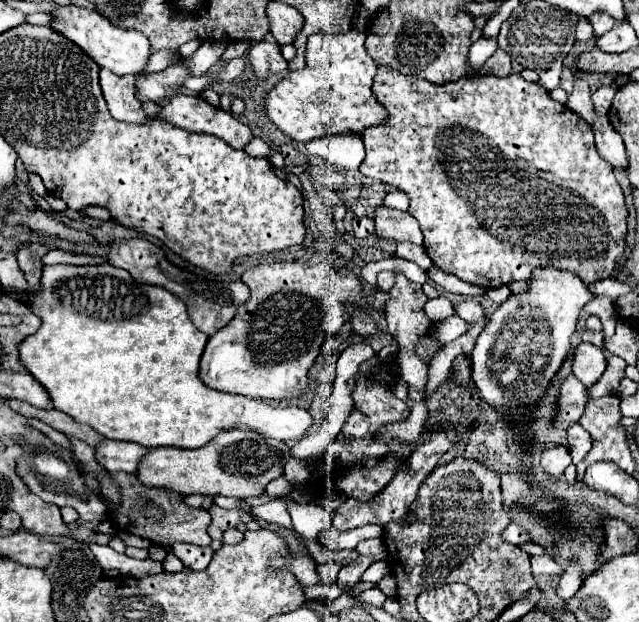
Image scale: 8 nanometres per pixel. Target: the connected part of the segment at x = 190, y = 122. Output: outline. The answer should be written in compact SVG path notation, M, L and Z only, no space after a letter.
M176 95L176 97L172 97L170 101L166 101L166 103L162 105L162 109L158 111L156 117L164 119L164 121L168 121L168 123L172 123L172 125L178 125L178 127L184 129L184 131L208 133L208 135L220 137L222 141L226 141L226 143L228 143L230 147L234 147L234 149L244 149L244 147L250 143L250 139L254 137L248 125L244 125L242 121L238 121L234 115L222 111L220 107L212 107L210 103L206 103L206 101L204 101L202 97L198 97L198 95Z

